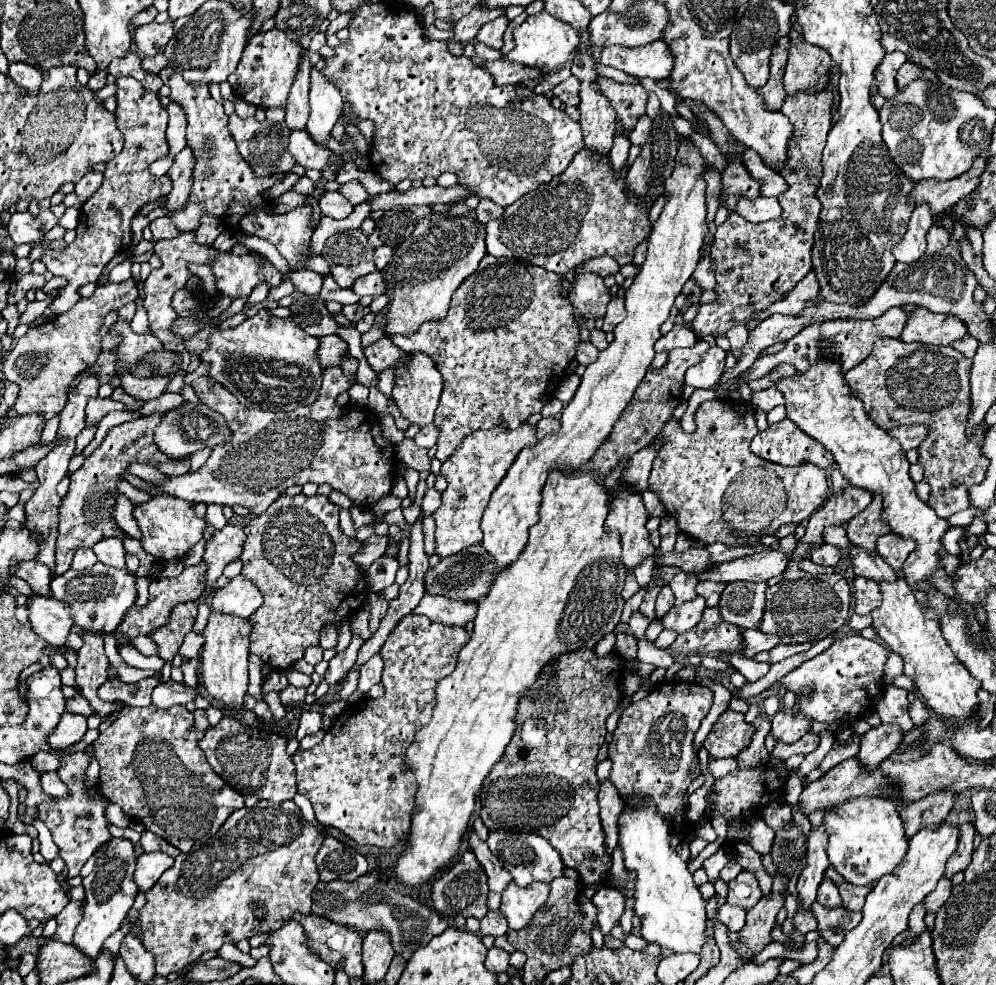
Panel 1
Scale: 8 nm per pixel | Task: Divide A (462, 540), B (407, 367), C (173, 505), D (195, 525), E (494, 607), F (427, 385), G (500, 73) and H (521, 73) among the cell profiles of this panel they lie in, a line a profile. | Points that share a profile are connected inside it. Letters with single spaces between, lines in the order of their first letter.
A
B F
C D
E
G H

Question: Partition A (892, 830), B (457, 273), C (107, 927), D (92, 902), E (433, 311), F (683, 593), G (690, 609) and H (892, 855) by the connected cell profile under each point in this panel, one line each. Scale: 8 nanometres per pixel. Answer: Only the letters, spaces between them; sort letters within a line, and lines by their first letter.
A H
B E
C D
F
G

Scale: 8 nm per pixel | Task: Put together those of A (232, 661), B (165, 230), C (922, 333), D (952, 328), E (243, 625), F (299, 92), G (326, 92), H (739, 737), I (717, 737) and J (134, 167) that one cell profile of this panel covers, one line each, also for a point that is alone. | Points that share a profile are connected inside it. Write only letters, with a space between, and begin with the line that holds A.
A E
B
C D
F
G
H I
J

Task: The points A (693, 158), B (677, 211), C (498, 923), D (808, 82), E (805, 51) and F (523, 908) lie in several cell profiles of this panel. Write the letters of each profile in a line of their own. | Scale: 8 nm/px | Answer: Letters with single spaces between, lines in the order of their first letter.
A B
C
D E
F

